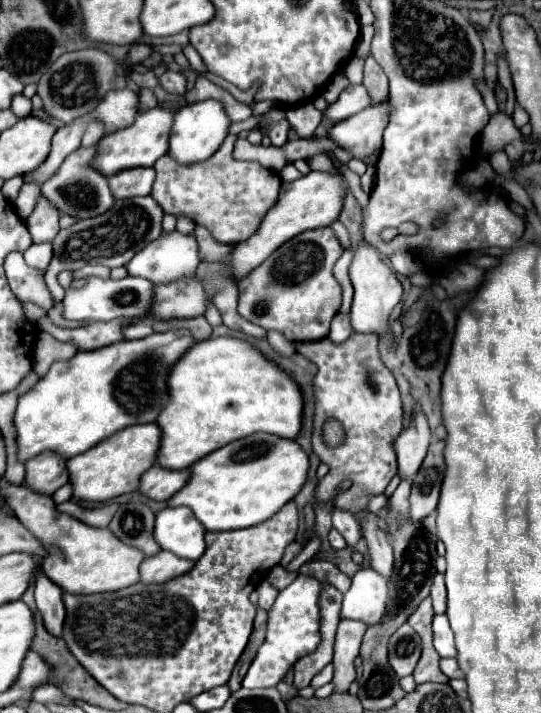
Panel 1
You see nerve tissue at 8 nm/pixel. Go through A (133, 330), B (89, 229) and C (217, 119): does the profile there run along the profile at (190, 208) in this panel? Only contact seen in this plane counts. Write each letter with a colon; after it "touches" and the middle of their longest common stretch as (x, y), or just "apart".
A: apart
B: touches (158, 203)
C: touches (200, 161)

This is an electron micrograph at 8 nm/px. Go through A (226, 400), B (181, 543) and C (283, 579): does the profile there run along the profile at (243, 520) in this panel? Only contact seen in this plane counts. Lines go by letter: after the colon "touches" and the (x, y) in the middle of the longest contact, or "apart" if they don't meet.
A: touches (240, 439)
B: touches (191, 511)
C: apart

